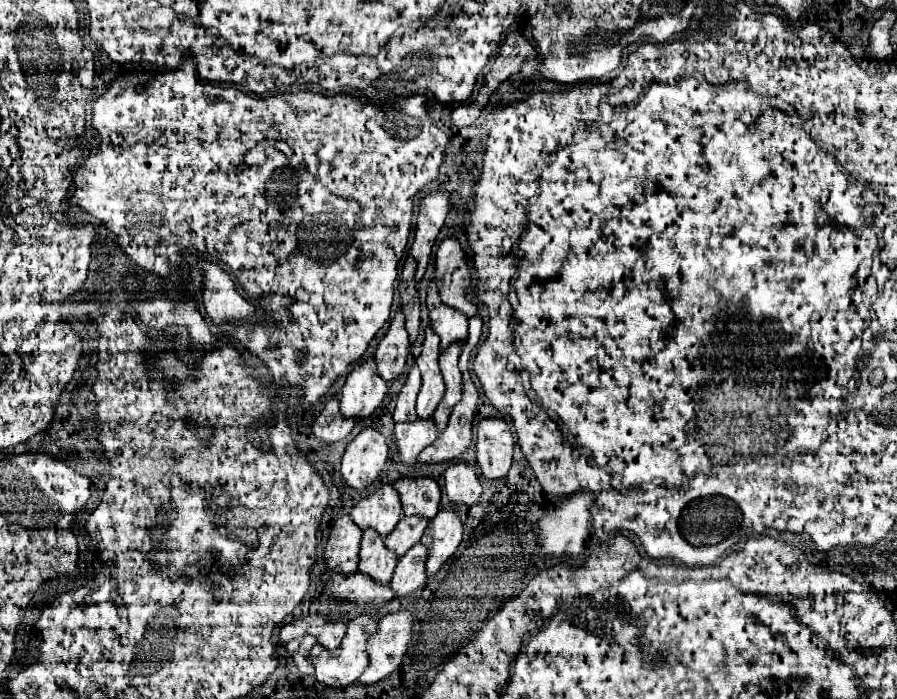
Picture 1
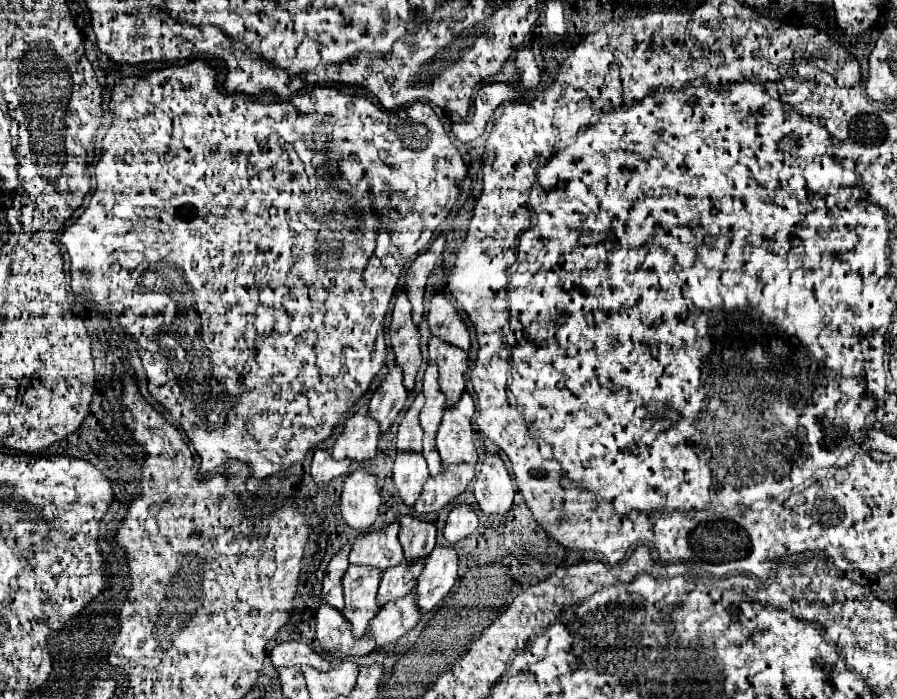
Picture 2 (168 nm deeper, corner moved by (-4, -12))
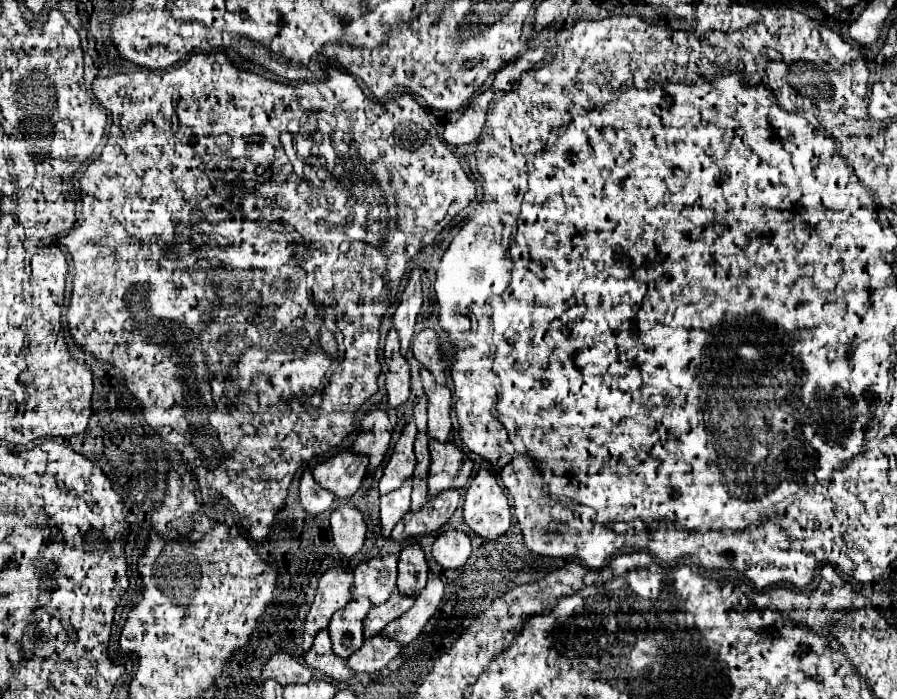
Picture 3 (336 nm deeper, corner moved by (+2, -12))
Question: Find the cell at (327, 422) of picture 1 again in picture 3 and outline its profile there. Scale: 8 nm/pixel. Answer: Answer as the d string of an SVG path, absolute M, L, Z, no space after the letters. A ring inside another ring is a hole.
M306 470L302 474L302 480L300 480L300 504L302 504L302 508L312 518L318 518L322 512L332 508L332 502L334 502L334 494L320 488L316 484L316 480L312 478L310 470Z

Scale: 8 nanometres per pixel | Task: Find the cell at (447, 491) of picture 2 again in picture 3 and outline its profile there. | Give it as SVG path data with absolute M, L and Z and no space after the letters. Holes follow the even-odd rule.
M456 490L442 492L434 500L428 500L422 510L408 512L398 522L398 526L392 530L390 538L400 544L408 538L426 536L426 534L432 534L432 532L440 530L452 518L454 510L458 508L458 500L460 500L460 496L458 496Z

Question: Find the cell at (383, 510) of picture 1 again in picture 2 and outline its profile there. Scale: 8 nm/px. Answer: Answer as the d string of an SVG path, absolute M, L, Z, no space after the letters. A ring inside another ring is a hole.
M398 520L382 526L380 530L370 530L354 540L352 552L350 552L350 564L362 564L362 566L374 566L380 570L386 570L388 566L402 564L404 552L402 544L398 542Z

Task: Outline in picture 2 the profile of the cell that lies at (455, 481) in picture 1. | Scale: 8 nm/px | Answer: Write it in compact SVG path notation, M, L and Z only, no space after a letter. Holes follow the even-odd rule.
M456 504L448 512L448 520L444 526L444 538L448 544L458 544L468 534L472 534L478 526L478 510L472 504Z

